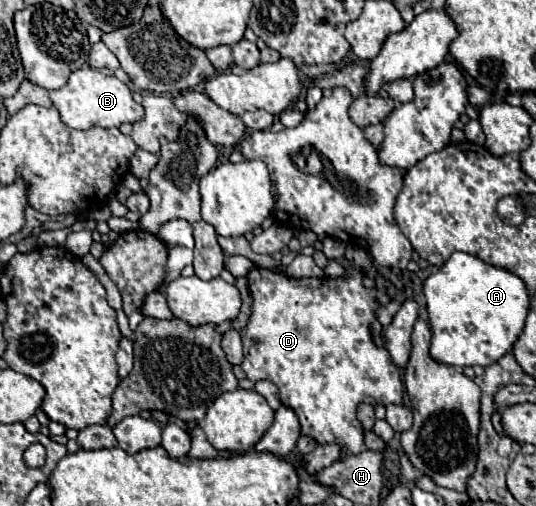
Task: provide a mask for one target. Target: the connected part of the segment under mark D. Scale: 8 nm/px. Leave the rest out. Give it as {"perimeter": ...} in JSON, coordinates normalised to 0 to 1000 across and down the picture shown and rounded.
{"perimeter":[[[474,528],[463,540],[463,567],[466,567],[466,579],[470,579],[470,591],[474,591],[474,599],[470,599],[470,626],[463,634],[463,646],[448,654],[448,662],[459,674],[459,682],[466,674],[466,694],[459,686],[459,706],[451,713],[451,729],[463,741],[463,749],[466,753],[496,749],[496,753],[507,753],[511,761],[519,761],[522,792],[552,812],[552,820],[560,828],[560,840],[563,840],[563,860],[586,864],[590,875],[634,875],[642,883],[638,903],[646,903],[653,895],[675,895],[683,887],[683,879],[679,879],[675,852],[672,852],[672,832],[664,828],[668,796],[690,796],[690,800],[701,800],[701,796],[713,796],[713,800],[739,796],[739,800],[750,800],[750,792],[754,792],[754,757],[746,749],[746,729],[728,713],[728,698],[720,690],[705,690],[698,682],[694,662],[690,662],[690,642],[701,630],[701,603],[698,603],[698,595],[705,591],[716,603],[716,599],[728,595],[728,587],[716,575],[683,571],[675,563],[675,536],[668,536],[668,532],[653,532],[653,547],[646,547],[646,551],[616,551],[616,547],[612,551],[586,551],[586,547],[578,547],[578,551],[549,551],[549,547],[534,547],[534,543],[511,540],[504,532]]]}

